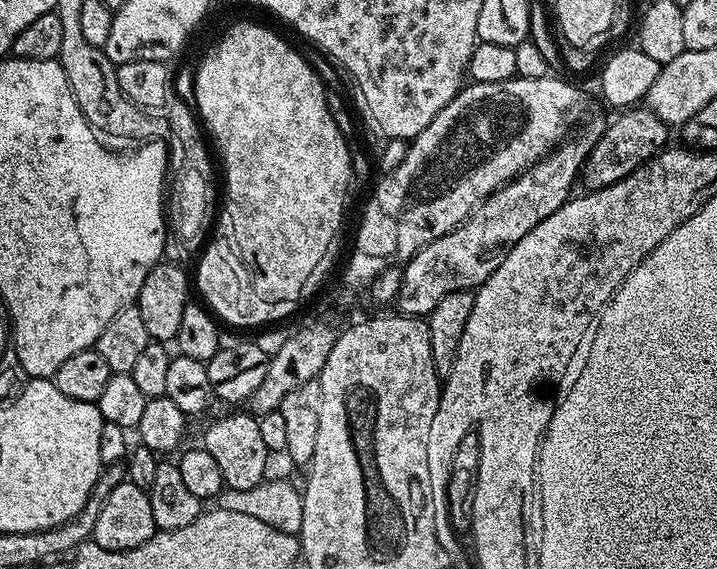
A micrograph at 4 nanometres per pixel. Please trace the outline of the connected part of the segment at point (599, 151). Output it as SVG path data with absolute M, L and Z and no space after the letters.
M633 106L621 111L620 116L612 125L601 131L596 140L594 150L584 160L582 169L583 187L590 192L597 192L622 178L629 176L634 170L638 170L641 164L648 161L669 143L669 125L662 122L653 114L652 109L647 106Z

